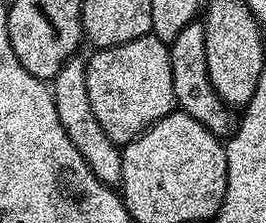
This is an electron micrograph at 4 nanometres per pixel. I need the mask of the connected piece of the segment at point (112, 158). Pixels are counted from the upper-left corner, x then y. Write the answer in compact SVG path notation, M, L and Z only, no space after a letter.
M79 57L68 59L65 65L61 65L54 79L50 80L51 96L55 102L57 117L65 133L69 133L69 141L77 145L77 153L81 153L85 165L89 165L93 177L97 177L97 181L101 181L107 187L115 189L123 181L121 177L123 152L120 144L114 143L109 133L105 133L105 129L101 129L101 124L97 122L93 105L89 105L89 85L85 85L86 76L87 65L82 58L80 60Z

